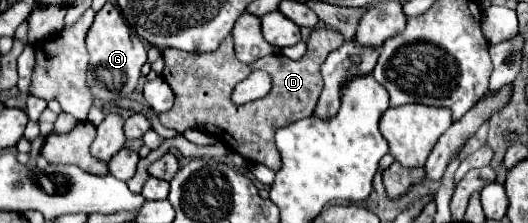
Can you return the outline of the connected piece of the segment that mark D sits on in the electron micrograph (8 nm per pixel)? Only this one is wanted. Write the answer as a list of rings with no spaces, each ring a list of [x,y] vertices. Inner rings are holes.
[[[315,29],[307,41],[307,53],[303,55],[303,59],[291,61],[285,55],[267,55],[263,59],[257,59],[255,63],[241,63],[235,57],[231,37],[223,39],[217,51],[203,53],[203,55],[179,51],[179,49],[165,49],[163,77],[175,93],[175,105],[159,119],[165,127],[175,129],[177,133],[183,133],[189,127],[201,129],[221,139],[221,143],[227,143],[233,151],[243,155],[247,161],[261,163],[277,171],[281,167],[281,157],[277,153],[275,139],[273,139],[275,131],[279,127],[285,127],[287,123],[313,115],[315,103],[323,89],[319,67],[333,49],[343,45],[343,41],[345,41],[343,35],[339,35],[339,31],[335,29]],[[257,69],[271,75],[271,81],[273,81],[271,93],[263,99],[257,99],[245,105],[235,105],[231,101],[233,87],[239,81],[243,81],[251,71],[257,71]]]

